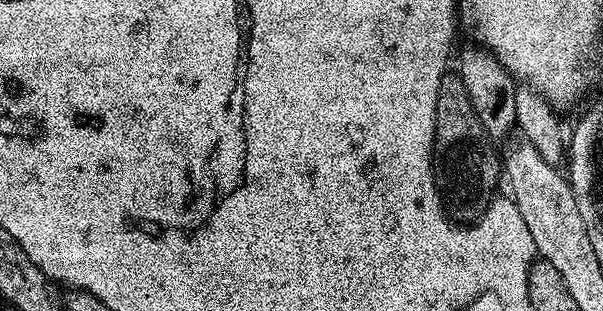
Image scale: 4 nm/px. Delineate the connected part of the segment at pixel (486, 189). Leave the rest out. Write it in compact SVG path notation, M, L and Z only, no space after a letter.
M446 74L441 77L435 130L435 175L448 211L461 222L468 221L465 220L468 216L480 218L498 195L497 183L503 180L503 160L500 155L497 157L493 149L494 141L486 132L483 122L479 122L471 94L467 94L467 86L463 86L460 75Z

